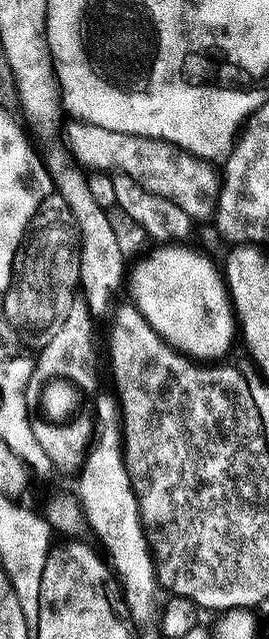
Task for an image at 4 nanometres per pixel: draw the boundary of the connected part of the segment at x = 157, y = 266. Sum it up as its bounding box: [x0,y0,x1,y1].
[129,242,237,362]

